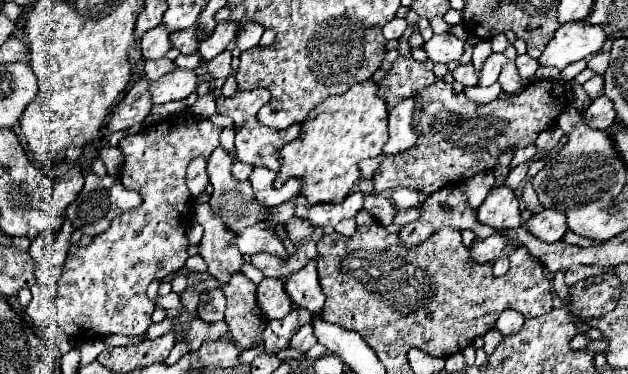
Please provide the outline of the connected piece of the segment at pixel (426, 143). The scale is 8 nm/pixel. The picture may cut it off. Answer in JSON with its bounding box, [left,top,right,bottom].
[373,56,567,194]

